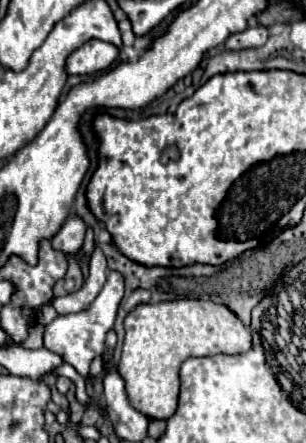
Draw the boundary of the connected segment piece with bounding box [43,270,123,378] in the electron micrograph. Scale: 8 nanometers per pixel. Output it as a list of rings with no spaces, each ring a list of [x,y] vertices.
[[[109,270],[105,286],[89,310],[77,312],[77,314],[67,314],[67,316],[57,316],[53,322],[49,322],[45,326],[45,336],[43,336],[45,348],[59,354],[83,378],[89,378],[89,364],[93,358],[101,356],[105,350],[105,334],[107,334],[107,330],[113,328],[121,298],[123,298],[123,276],[119,272]]]

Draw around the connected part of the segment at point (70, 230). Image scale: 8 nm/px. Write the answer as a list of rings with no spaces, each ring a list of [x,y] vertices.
[[[71,214],[59,228],[59,232],[51,238],[51,244],[53,248],[63,250],[65,254],[73,254],[81,250],[83,238],[85,238],[85,224],[77,214]]]

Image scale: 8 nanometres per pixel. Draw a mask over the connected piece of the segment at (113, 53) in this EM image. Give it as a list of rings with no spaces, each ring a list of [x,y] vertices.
[[[89,40],[77,50],[73,50],[65,62],[65,72],[67,74],[95,74],[99,70],[105,70],[113,64],[117,58],[119,48],[103,42],[103,40]]]

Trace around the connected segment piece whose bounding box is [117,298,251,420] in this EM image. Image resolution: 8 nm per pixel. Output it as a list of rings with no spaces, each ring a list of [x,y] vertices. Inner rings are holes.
[[[191,298],[167,300],[157,304],[139,304],[125,318],[125,342],[117,368],[125,380],[125,390],[131,406],[149,418],[167,420],[177,410],[179,368],[187,358],[213,356],[213,354],[243,354],[249,348],[251,348],[251,332],[223,304],[215,304],[211,300],[191,300]]]

